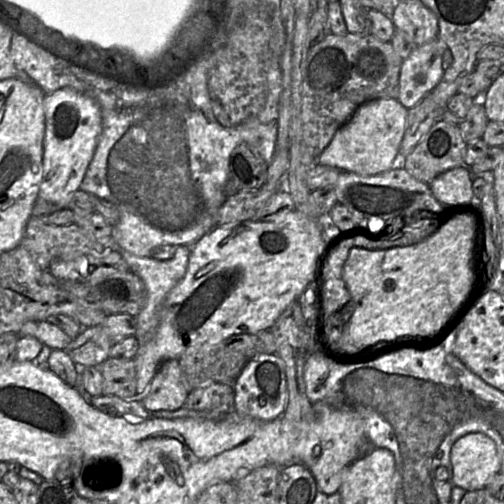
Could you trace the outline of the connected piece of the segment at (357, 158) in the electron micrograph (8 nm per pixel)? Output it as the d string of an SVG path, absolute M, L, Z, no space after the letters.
M376 99L360 105L334 135L317 163L361 176L389 171L400 163L400 145L407 126L407 109L396 99Z

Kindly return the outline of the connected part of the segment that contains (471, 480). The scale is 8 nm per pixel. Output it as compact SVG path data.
M480 432L460 437L451 448L450 460L450 481L465 491L485 488L501 468L495 442Z

